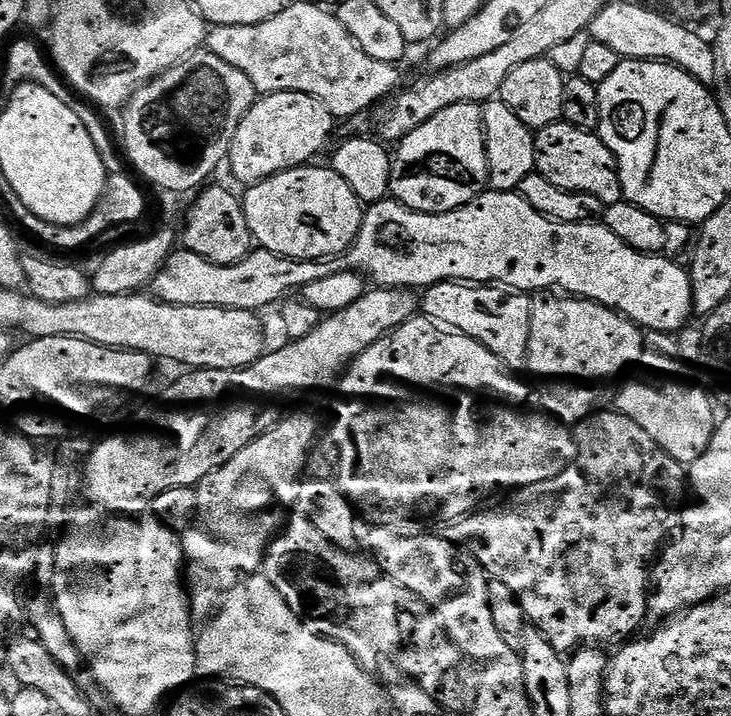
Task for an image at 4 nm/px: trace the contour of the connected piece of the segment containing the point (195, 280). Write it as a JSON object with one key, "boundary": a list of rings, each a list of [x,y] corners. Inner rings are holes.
{"boundary":[[[257,247],[233,264],[216,264],[213,260],[187,250],[173,250],[150,281],[156,299],[171,304],[201,304],[219,308],[261,310],[267,304],[283,301],[291,288],[302,290],[322,275],[315,260],[291,260],[265,248]]]}

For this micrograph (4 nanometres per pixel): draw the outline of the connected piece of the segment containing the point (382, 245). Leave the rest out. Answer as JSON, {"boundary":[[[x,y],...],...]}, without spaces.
{"boundary":[[[485,190],[472,200],[466,206],[455,208],[449,212],[419,212],[418,210],[410,210],[404,204],[399,204],[391,198],[379,200],[377,204],[367,205],[364,221],[360,223],[360,229],[356,235],[356,241],[352,243],[351,248],[346,253],[348,259],[347,267],[355,270],[365,277],[372,276],[371,283],[381,288],[411,288],[413,290],[423,290],[431,284],[437,284],[443,280],[466,280],[477,284],[491,284],[493,282],[506,287],[517,288],[519,292],[527,292],[529,294],[539,293],[541,290],[552,290],[557,284],[559,291],[564,294],[571,294],[577,298],[585,300],[593,300],[596,304],[605,304],[607,308],[615,308],[616,311],[628,317],[635,324],[640,325],[641,329],[651,330],[652,332],[667,332],[669,334],[679,333],[680,329],[689,323],[688,315],[693,315],[692,307],[692,278],[689,269],[683,263],[668,259],[663,254],[655,252],[639,252],[630,246],[626,246],[626,242],[622,242],[622,238],[618,238],[618,234],[614,234],[602,222],[589,222],[586,224],[563,224],[557,220],[546,218],[542,214],[538,214],[538,210],[534,210],[534,206],[530,206],[530,202],[526,202],[526,198],[522,198],[519,191],[515,192],[493,192]]]}

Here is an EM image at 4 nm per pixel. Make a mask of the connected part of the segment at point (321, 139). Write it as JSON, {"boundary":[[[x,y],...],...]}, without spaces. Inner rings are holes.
{"boundary":[[[269,92],[261,95],[234,134],[227,167],[232,167],[233,174],[244,186],[251,186],[279,172],[311,165],[332,136],[332,120],[334,114],[326,102],[310,94]]]}

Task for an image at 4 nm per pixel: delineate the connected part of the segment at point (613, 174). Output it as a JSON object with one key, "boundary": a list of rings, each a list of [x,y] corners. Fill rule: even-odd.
{"boundary":[[[561,122],[539,129],[535,137],[536,171],[542,174],[542,178],[550,178],[550,182],[554,182],[554,186],[562,186],[562,190],[594,194],[594,198],[605,206],[624,199],[614,154],[595,131]]]}

